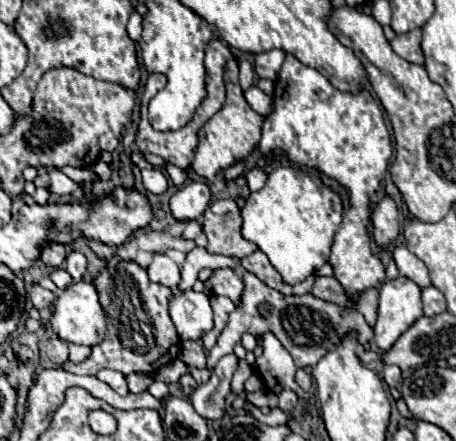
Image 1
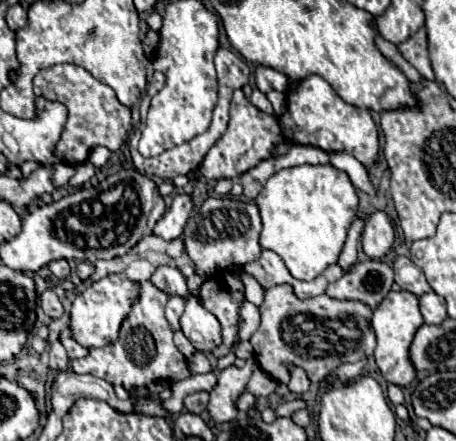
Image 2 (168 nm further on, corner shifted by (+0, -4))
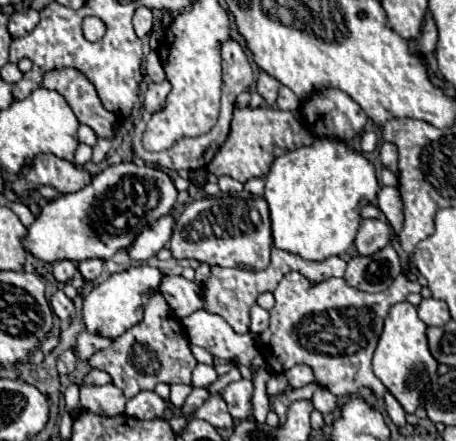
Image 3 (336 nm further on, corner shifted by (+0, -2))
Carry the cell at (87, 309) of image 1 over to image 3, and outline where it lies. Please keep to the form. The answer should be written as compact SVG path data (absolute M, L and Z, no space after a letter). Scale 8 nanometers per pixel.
M144 264L136 266L136 268L128 268L124 272L110 274L108 280L104 280L102 284L96 284L94 290L84 296L82 324L84 324L86 332L100 334L100 336L110 338L110 340L122 336L128 328L132 328L134 324L138 324L142 320L144 300L154 290L158 290L160 280L162 280L162 272L158 268L144 266Z

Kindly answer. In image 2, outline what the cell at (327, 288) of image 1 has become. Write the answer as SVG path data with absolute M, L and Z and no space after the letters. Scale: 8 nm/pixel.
M364 260L354 264L340 280L326 288L332 298L352 298L376 308L394 284L392 268L382 260Z

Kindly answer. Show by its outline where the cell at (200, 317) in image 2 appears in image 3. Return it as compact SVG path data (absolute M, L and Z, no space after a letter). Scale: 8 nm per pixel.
M196 310L182 320L186 336L192 344L206 348L220 360L236 360L252 368L252 358L260 352L258 338L254 334L236 334L230 324L216 314Z

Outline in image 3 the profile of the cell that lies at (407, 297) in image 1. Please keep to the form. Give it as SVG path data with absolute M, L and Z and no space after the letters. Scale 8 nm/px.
M410 302L394 304L384 318L384 330L378 340L376 352L374 352L374 374L380 378L380 382L396 396L396 400L402 404L406 412L414 412L420 400L420 394L432 374L438 368L438 362L428 352L426 342L426 324L418 318L416 308Z

